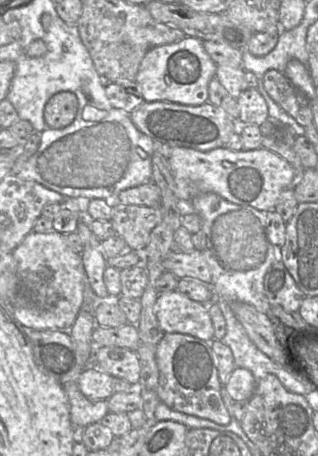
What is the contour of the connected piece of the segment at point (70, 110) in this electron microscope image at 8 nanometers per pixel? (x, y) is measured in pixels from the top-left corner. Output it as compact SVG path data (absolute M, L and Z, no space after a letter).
M61 91L47 101L44 120L48 128L62 129L74 121L77 111L77 96L70 91Z

